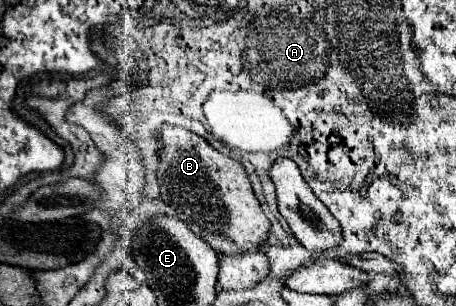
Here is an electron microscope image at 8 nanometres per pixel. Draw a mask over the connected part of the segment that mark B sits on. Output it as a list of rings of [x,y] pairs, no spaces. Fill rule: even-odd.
[[[165,124],[159,132],[159,168],[157,180],[161,198],[175,214],[211,248],[219,252],[243,252],[243,248],[259,248],[267,240],[269,220],[265,218],[239,160],[215,150],[205,138]]]

